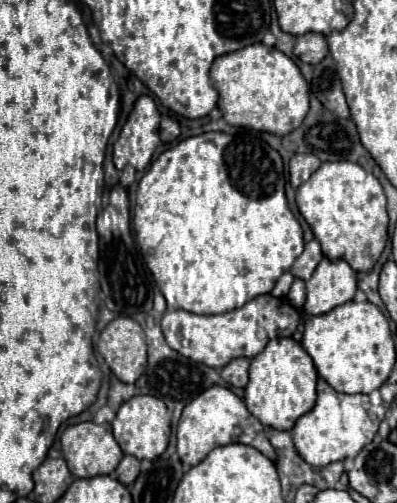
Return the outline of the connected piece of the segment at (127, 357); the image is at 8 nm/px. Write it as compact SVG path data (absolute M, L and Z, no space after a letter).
M114 318L98 340L98 352L120 382L132 384L146 370L146 336L142 326L128 318Z

